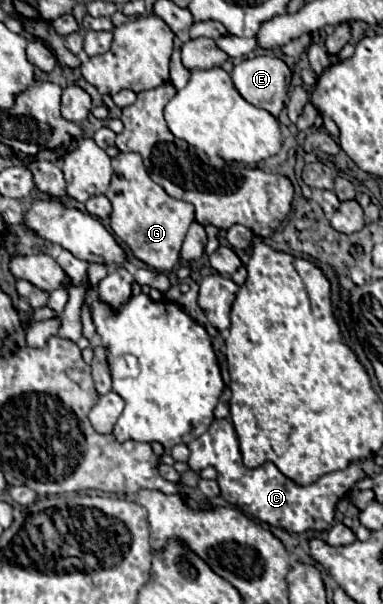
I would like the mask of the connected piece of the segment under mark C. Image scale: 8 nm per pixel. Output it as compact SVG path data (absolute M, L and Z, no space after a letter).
M213 420L211 428L199 436L199 448L197 440L189 444L191 456L189 456L189 466L191 470L197 472L197 468L207 468L215 466L217 470L217 482L221 488L221 496L259 520L285 528L291 534L301 534L301 532L323 532L333 524L335 518L335 506L337 502L367 474L359 464L351 464L347 470L341 472L331 472L321 476L315 484L309 486L297 486L289 478L285 478L279 468L271 462L265 462L259 468L245 468L241 462L241 452L239 452L239 442L237 434L233 430L233 424L229 420Z

